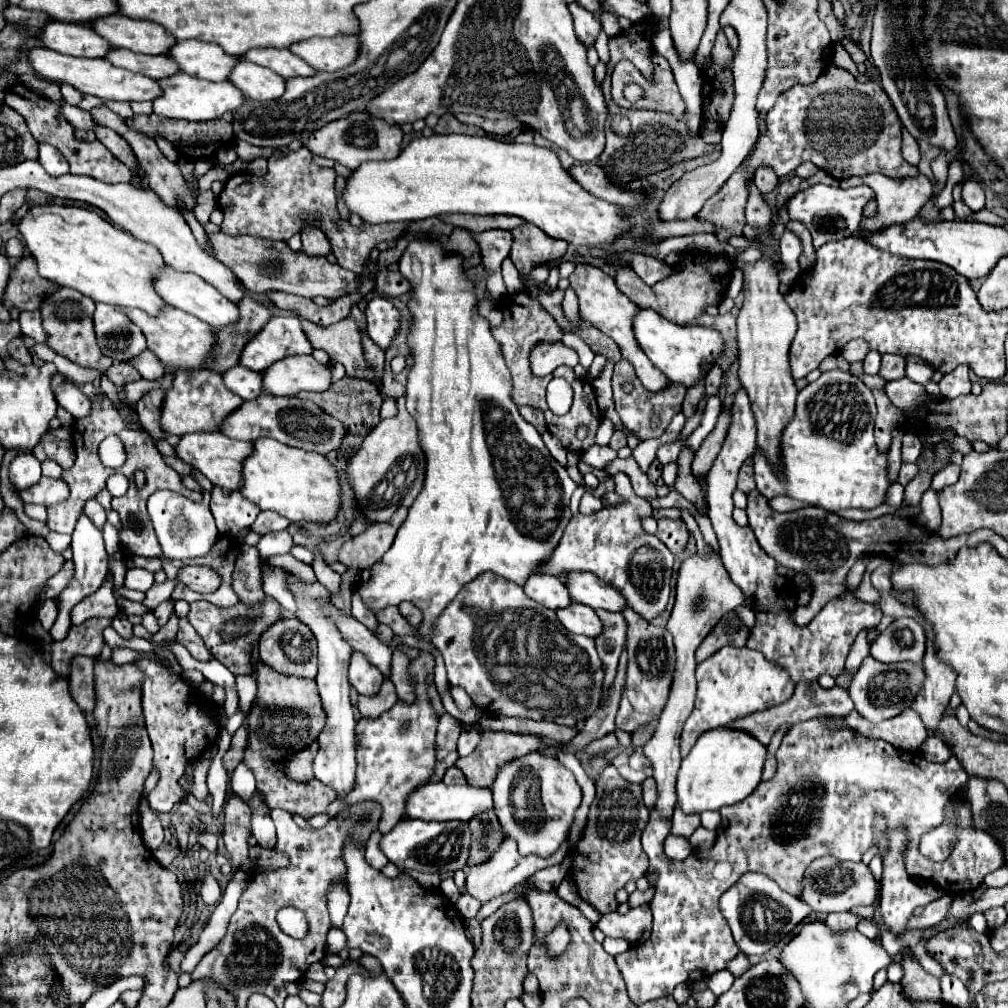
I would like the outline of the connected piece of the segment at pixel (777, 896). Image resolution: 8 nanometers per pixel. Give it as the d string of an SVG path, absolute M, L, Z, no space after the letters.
M755 872L741 876L741 880L721 896L719 908L723 918L729 922L739 950L745 956L761 956L769 952L783 936L787 936L799 922L803 922L811 914L811 908L803 900L783 892L765 874Z

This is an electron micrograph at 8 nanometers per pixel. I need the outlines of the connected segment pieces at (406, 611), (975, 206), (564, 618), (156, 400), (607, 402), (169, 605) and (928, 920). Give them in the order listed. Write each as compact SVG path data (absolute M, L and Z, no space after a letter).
M405 602L399 606L399 612L413 624L413 626L419 626L421 624L421 610L415 608L411 602Z
M973 174L963 184L963 202L971 208L971 212L979 212L985 206L985 192Z
M573 602L569 608L557 610L559 622L573 634L583 634L589 638L597 638L603 632L603 624L593 608L585 604Z
M149 392L145 398L139 400L139 404L135 406L137 414L139 414L139 420L143 424L143 428L149 432L149 436L153 440L163 440L165 438L165 432L161 428L161 406L163 406L163 400L165 400L165 392Z
M607 362L601 378L593 380L593 388L595 388L595 394L597 394L597 402L599 402L599 408L601 412L613 422L615 429L620 429L625 436L635 436L631 431L627 430L621 420L619 420L619 414L615 409L613 401L613 390L611 390L611 376L613 376L614 363Z
M165 600L163 604L159 604L153 614L159 620L159 626L165 626L167 620L171 618L171 614L173 614L173 600Z
M945 894L941 896L939 900L927 904L923 908L923 914L921 916L911 916L909 918L909 924L907 924L907 930L919 930L919 928L929 928L929 926L935 926L939 924L943 918L945 918L945 912L949 910L949 904L951 904L951 898Z

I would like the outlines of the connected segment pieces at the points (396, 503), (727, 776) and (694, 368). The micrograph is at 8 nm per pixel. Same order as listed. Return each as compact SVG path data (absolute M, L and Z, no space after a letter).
M405 398L396 400L397 416L381 420L365 438L363 446L349 460L347 474L359 508L371 522L383 522L401 506L409 508L423 490L425 452L419 446L419 428L415 418L405 410Z
M725 728L705 732L681 762L677 776L679 808L685 814L695 814L705 810L719 810L723 806L745 800L761 782L765 752L767 748L745 732Z
M647 308L639 310L639 314L633 322L633 330L635 330L635 338L637 338L639 346L643 348L643 352L647 354L647 358L661 372L665 372L665 376L669 376L669 380L673 380L675 384L681 384L685 388L695 386L701 380L701 376L707 374L715 366L717 358L725 352L725 340L721 338L721 334L715 328L679 326L679 324L673 324L673 322L657 316L657 312L647 310Z

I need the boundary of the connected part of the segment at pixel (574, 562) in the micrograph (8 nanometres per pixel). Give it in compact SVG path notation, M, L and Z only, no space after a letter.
M615 474L615 492L625 498L623 504L605 506L595 514L573 514L561 544L553 550L553 558L545 564L545 572L559 576L561 572L579 570L593 572L613 584L627 600L629 606L645 620L657 618L669 600L669 582L673 574L675 556L669 552L661 540L647 534L641 526L641 518L651 514L653 508L647 500L639 498L625 474Z

